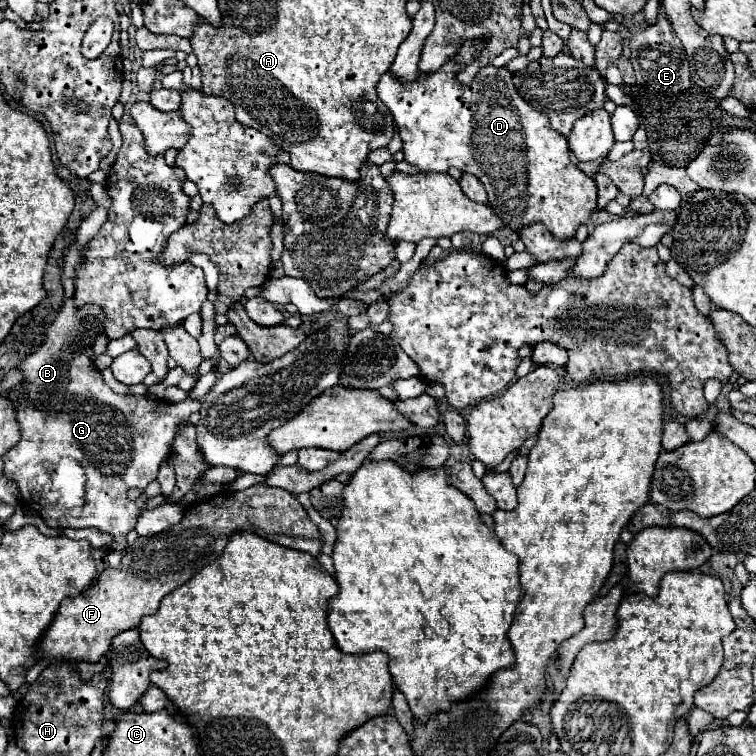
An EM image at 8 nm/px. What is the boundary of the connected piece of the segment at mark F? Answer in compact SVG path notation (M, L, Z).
M256 484L240 492L222 492L212 498L198 500L186 508L182 522L174 528L150 538L138 538L124 550L118 568L104 570L98 582L86 588L80 596L66 598L38 644L38 656L48 660L64 658L98 662L110 648L110 640L116 634L136 628L142 616L156 614L158 604L166 594L190 580L204 564L212 564L236 530L254 532L280 546L308 552L314 558L322 548L318 528L298 504L296 496L282 488Z

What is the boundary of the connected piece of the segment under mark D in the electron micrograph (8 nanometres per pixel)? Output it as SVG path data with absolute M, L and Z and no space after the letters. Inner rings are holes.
M466 40L458 54L452 56L440 70L428 74L426 78L416 78L414 84L398 84L388 72L378 82L378 96L380 100L390 108L398 132L404 144L404 158L410 164L416 164L422 172L446 172L450 166L472 172L482 182L488 192L488 204L494 208L494 212L504 220L504 223L513 231L517 231L526 224L532 222L544 222L546 228L558 238L568 240L576 234L576 228L580 224L586 224L590 220L590 214L596 210L596 184L590 176L586 176L578 166L570 162L570 148L568 140L550 128L548 116L536 112L514 88L514 74L508 68L494 68L486 66L478 72L478 78L472 80L472 84L458 84L456 76L458 72L470 64L478 52L484 48L484 40ZM524 160L524 184L526 184L526 208L522 208L522 216L514 220L514 168L522 168Z

